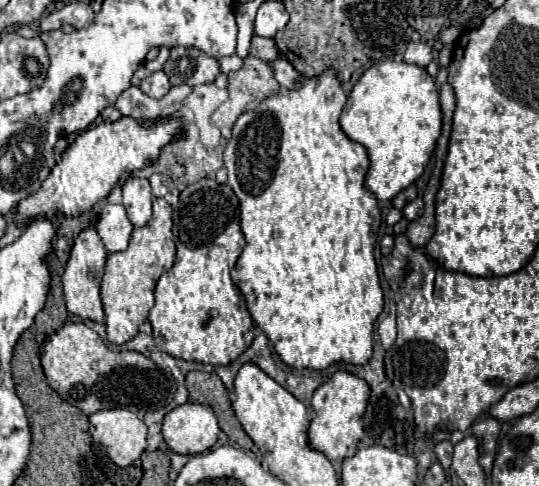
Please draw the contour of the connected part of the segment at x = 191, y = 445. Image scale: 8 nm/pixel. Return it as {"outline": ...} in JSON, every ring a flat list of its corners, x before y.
{"outline":[[186,402,164,416,162,436,176,454,208,452,218,440,218,420,208,404]]}

